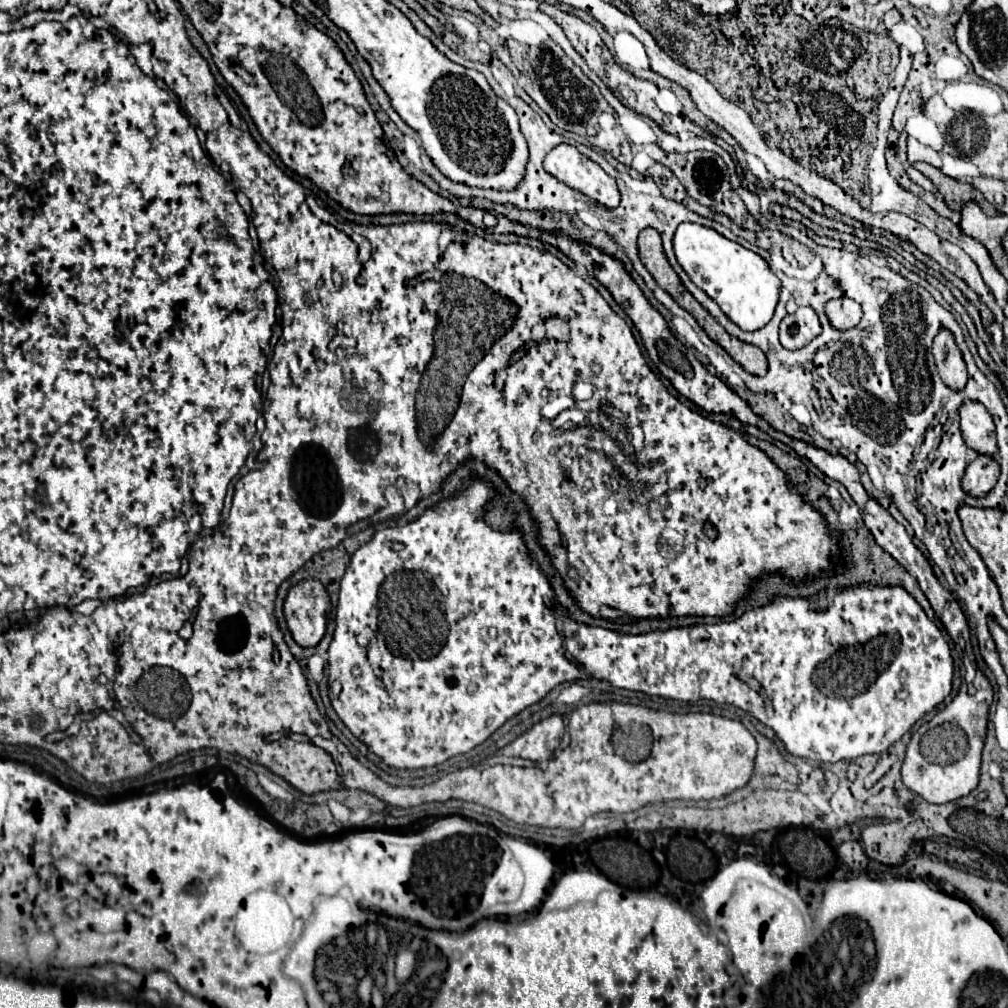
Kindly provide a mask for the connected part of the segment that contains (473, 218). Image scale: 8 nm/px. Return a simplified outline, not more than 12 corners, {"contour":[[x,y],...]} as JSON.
{"contour":[[453,206],[461,218],[483,226],[485,210],[475,206]]}

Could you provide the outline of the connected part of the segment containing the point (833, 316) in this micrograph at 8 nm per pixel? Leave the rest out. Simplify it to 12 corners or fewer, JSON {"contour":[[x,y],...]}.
{"contour":[[851,298],[825,304],[833,328],[849,330],[861,320],[861,306]]}

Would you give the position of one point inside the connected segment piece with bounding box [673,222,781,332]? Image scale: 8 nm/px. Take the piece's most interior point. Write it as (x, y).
(740, 281)

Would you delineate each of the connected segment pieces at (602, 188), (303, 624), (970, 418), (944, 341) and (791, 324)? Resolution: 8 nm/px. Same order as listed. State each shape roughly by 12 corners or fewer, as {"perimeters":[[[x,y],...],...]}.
{"perimeters":[[[571,144],[545,156],[545,170],[607,208],[617,182]],[[307,578],[289,588],[283,616],[299,646],[319,644],[329,594]],[[981,402],[959,408],[965,444],[997,452],[995,424]],[[939,330],[933,356],[941,380],[961,390],[967,366],[951,330]],[[811,306],[781,320],[781,344],[789,350],[807,346],[821,334]]]}

